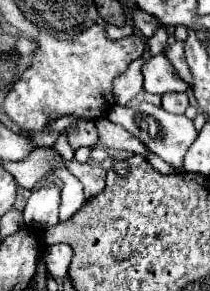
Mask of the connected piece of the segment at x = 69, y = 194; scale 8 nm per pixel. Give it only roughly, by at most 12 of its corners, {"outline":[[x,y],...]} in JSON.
{"outline":[[65,167],[61,179],[59,221],[71,219],[87,201],[83,187]]}

